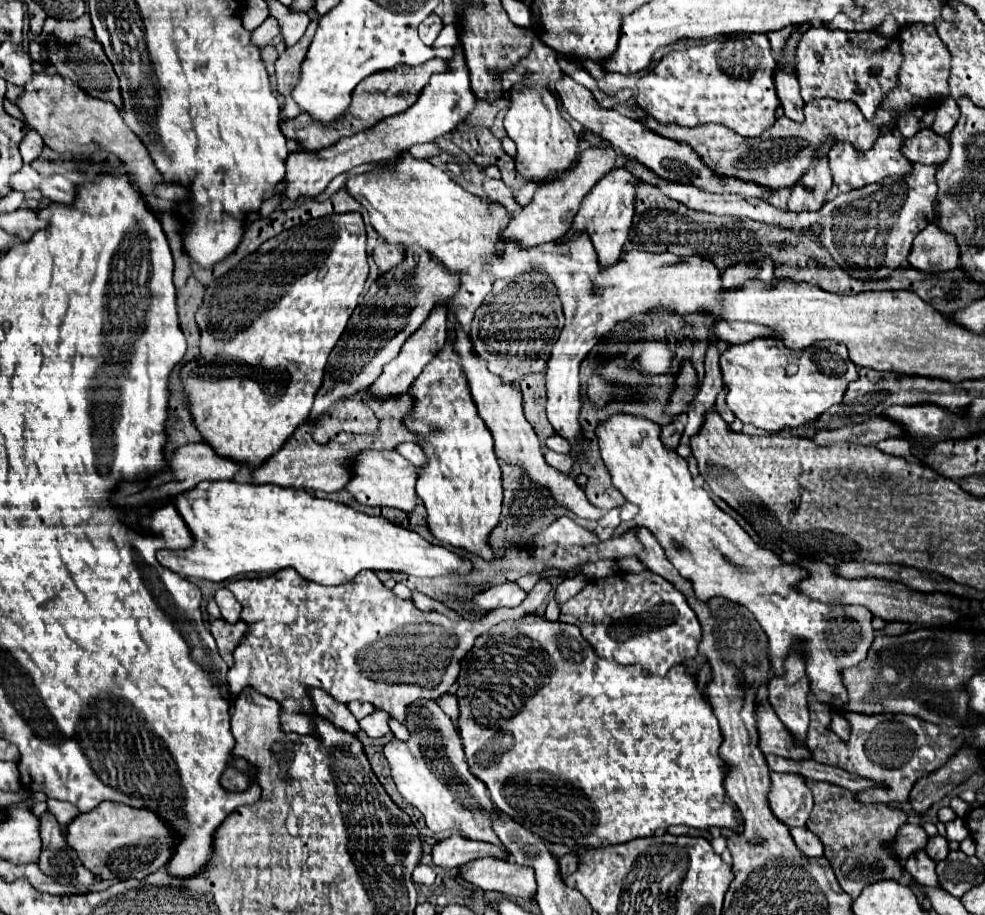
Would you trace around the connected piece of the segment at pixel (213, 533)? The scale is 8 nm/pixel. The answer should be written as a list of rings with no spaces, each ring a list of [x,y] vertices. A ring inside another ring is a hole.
[[[201,481],[195,489],[189,489],[171,499],[183,517],[185,525],[193,535],[191,547],[183,551],[159,551],[157,561],[175,571],[177,575],[191,579],[225,581],[239,573],[275,573],[285,567],[293,567],[301,577],[323,583],[337,585],[347,581],[361,569],[371,571],[397,571],[417,577],[439,577],[447,573],[469,573],[469,561],[451,553],[441,545],[431,545],[415,531],[393,525],[391,521],[375,515],[355,511],[349,505],[335,503],[329,499],[317,499],[303,489],[285,489],[279,485],[255,485],[237,481]]]

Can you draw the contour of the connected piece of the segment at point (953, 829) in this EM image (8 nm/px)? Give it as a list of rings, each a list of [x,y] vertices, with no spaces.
[[[955,817],[953,821],[949,821],[947,825],[947,839],[949,841],[963,841],[963,839],[967,839],[969,837],[969,829],[967,829],[967,823],[965,823],[965,819],[961,819],[961,817]]]

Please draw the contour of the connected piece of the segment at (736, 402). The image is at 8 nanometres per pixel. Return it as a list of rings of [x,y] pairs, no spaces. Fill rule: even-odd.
[[[755,339],[745,345],[731,345],[721,355],[721,371],[723,383],[729,387],[729,409],[743,425],[751,423],[767,433],[813,423],[829,407],[841,403],[847,385],[859,377],[859,369],[851,359],[843,359],[841,367],[831,369],[829,357],[825,357],[823,371],[813,359],[813,351],[795,355],[781,339]]]

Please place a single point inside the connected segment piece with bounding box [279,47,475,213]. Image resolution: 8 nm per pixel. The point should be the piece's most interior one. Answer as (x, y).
(447, 98)

